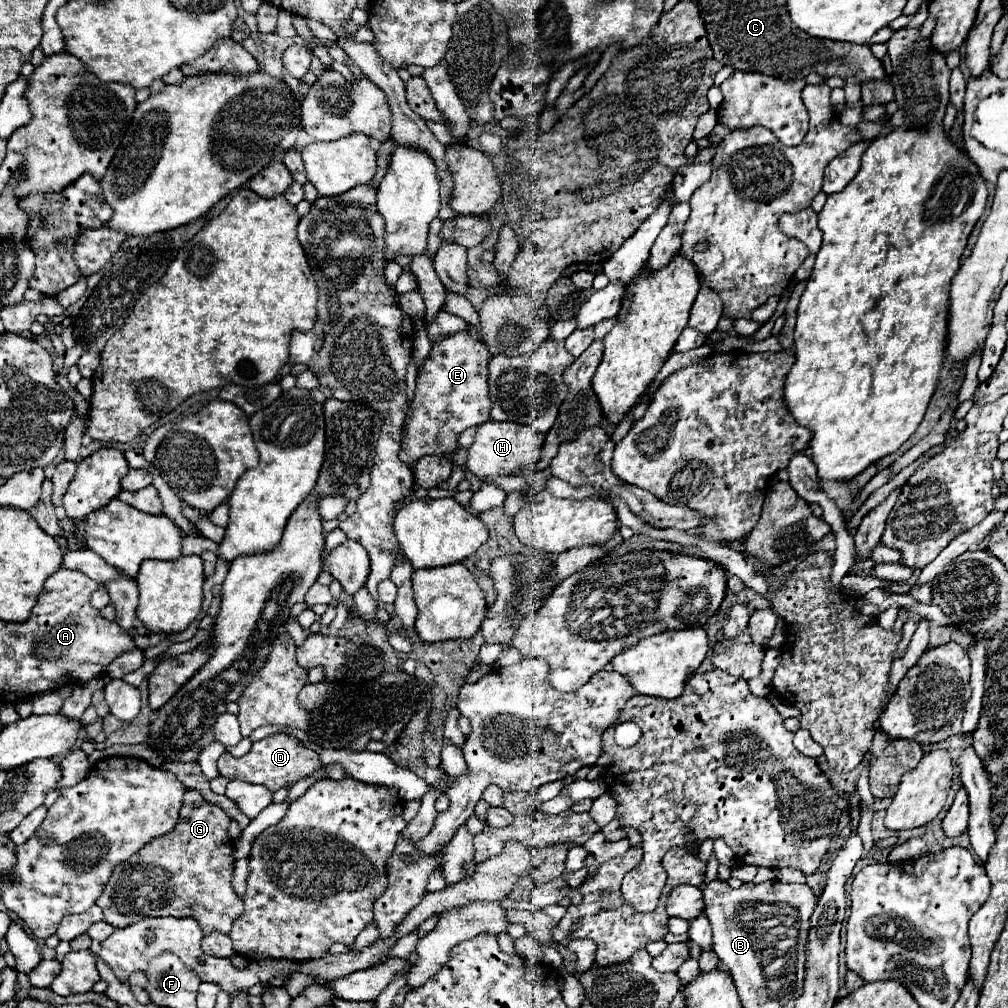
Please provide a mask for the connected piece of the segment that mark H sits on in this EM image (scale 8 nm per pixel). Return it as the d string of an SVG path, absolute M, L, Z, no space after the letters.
M485 422L477 428L475 442L467 448L467 470L477 478L497 476L497 474L513 474L517 468L531 466L539 460L543 446L543 434L527 428L525 424L515 422Z

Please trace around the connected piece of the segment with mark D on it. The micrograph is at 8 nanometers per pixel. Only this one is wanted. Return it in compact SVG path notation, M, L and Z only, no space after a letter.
M277 732L277 734L271 734L263 740L259 740L259 742L253 742L251 750L241 758L235 758L233 754L225 752L225 754L221 754L217 764L219 764L219 774L223 778L237 778L237 780L243 780L249 784L263 784L273 792L279 790L281 786L285 786L287 782L295 784L297 780L301 780L301 778L309 776L311 772L315 772L317 768L321 768L317 752L303 746L289 732Z

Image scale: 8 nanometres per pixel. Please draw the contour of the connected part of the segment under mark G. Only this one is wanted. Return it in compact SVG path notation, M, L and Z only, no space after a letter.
M185 790L177 826L171 832L145 844L139 852L135 852L129 860L125 860L113 870L103 894L97 898L97 904L103 908L105 914L103 920L113 924L115 928L125 928L145 916L191 916L201 924L203 934L229 932L235 918L243 912L243 900L231 886L235 842L229 838L229 824L231 818L223 808L205 802L205 798L197 790Z

